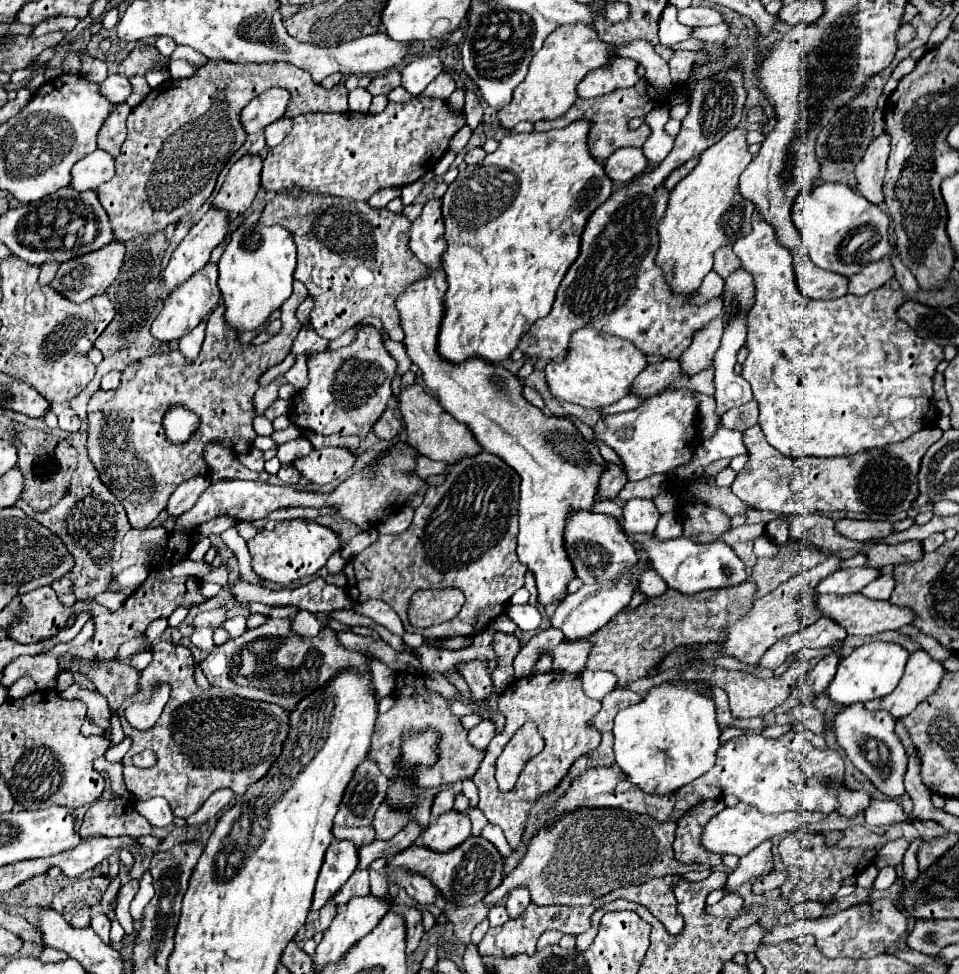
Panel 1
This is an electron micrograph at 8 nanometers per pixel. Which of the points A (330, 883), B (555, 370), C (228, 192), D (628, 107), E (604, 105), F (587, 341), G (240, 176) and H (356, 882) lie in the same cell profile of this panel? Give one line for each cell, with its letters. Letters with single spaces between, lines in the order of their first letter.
A
B F
C G
D E
H

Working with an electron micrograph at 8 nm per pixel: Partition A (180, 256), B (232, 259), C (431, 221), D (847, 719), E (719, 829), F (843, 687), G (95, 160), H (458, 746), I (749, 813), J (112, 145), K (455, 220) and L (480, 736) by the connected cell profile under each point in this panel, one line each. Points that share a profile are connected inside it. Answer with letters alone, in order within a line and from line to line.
A
B
C
D
E I
F
G
H
J
K
L

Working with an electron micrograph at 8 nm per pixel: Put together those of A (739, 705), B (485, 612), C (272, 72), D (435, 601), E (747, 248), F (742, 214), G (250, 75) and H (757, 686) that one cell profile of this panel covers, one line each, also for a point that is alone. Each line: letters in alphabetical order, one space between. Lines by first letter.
A H
B
C G
D
E
F

